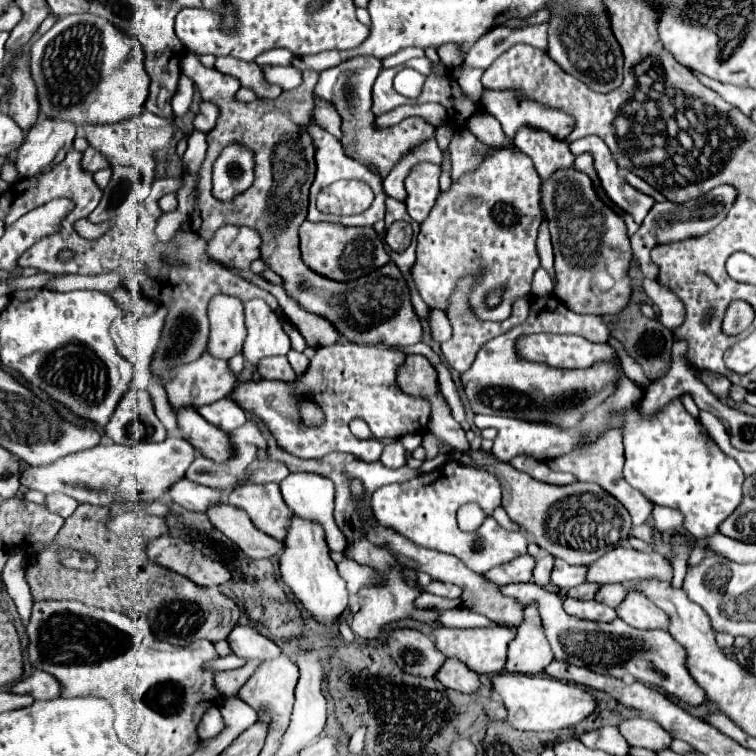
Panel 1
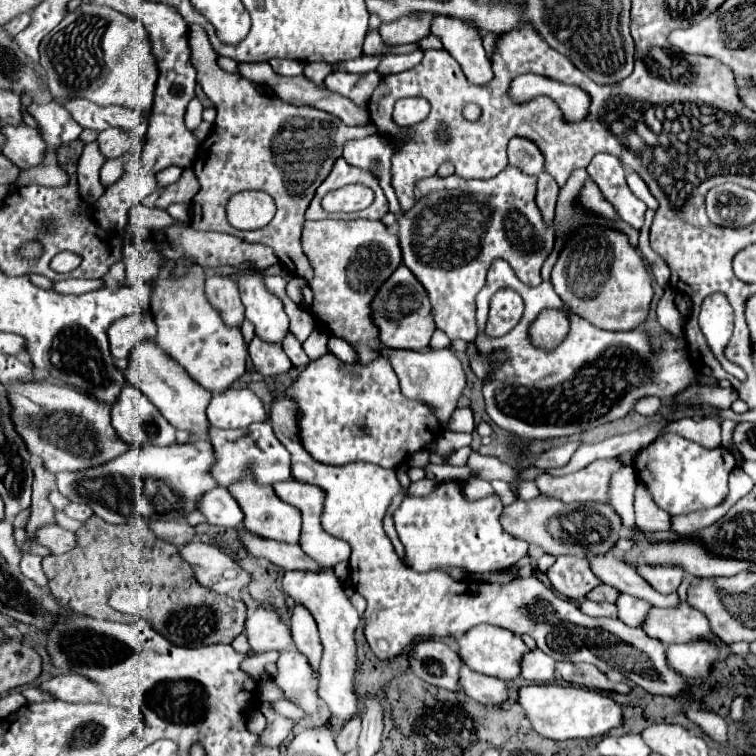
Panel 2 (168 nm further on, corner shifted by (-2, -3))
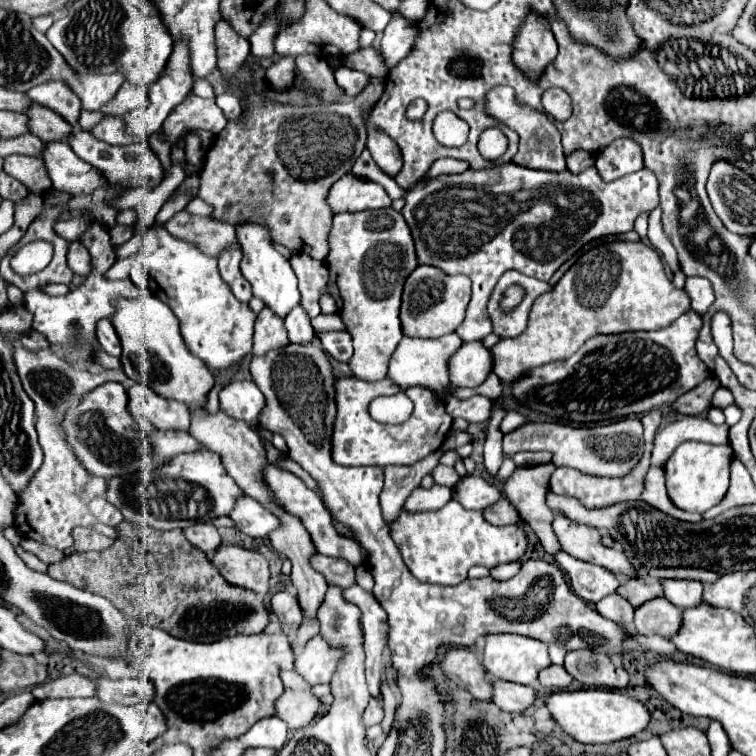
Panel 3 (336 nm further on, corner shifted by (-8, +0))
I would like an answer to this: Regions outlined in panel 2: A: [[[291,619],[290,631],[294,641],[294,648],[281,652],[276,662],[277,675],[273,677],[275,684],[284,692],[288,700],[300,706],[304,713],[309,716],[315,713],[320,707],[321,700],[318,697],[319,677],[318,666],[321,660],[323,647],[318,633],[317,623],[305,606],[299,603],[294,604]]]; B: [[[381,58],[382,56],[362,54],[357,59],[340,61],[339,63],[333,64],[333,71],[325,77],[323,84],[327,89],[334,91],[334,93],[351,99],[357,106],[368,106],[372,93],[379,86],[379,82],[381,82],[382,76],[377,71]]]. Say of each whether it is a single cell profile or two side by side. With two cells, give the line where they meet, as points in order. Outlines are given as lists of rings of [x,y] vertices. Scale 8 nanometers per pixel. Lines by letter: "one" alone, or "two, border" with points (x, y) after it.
A: two, border (294, 648), (305, 656), (309, 665), (316, 671)
B: two, border (333, 70), (358, 73), (376, 70)

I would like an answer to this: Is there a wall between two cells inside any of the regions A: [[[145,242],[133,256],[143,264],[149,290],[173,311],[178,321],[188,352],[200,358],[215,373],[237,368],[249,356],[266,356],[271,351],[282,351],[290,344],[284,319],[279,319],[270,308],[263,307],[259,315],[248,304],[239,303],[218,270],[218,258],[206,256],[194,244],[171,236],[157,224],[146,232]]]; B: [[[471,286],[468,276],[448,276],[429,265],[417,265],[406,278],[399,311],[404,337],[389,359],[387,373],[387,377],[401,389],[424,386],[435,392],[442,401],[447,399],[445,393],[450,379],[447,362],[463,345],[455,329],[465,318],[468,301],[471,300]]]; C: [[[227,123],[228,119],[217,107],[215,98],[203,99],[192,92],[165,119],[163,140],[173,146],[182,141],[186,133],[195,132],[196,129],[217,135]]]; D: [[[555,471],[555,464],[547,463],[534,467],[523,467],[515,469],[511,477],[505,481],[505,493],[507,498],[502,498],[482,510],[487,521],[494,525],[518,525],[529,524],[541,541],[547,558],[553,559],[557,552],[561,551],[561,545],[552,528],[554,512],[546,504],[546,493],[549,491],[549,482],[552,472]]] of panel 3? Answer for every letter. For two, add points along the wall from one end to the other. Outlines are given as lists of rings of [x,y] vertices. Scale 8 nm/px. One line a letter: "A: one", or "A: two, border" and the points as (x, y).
A: two, border (256, 315), (253, 322), (250, 355)
B: two, border (454, 332), (433, 338), (404, 336)
C: one
D: two, border (506, 499), (518, 511), (524, 523)

